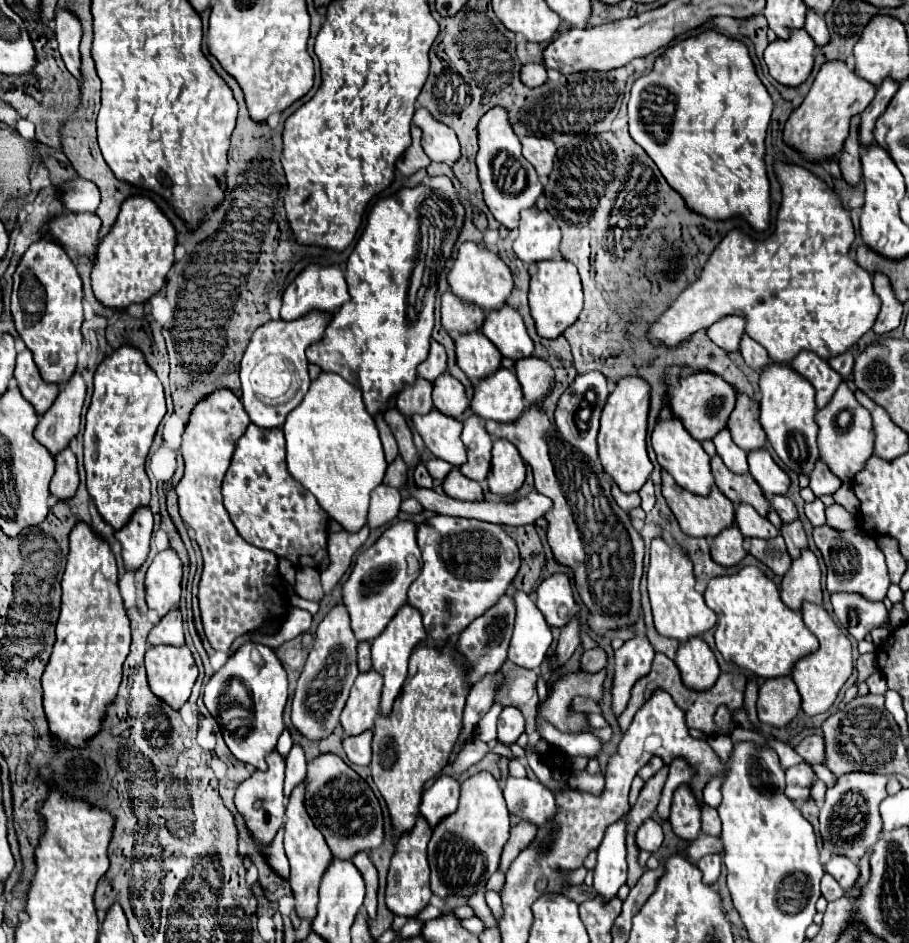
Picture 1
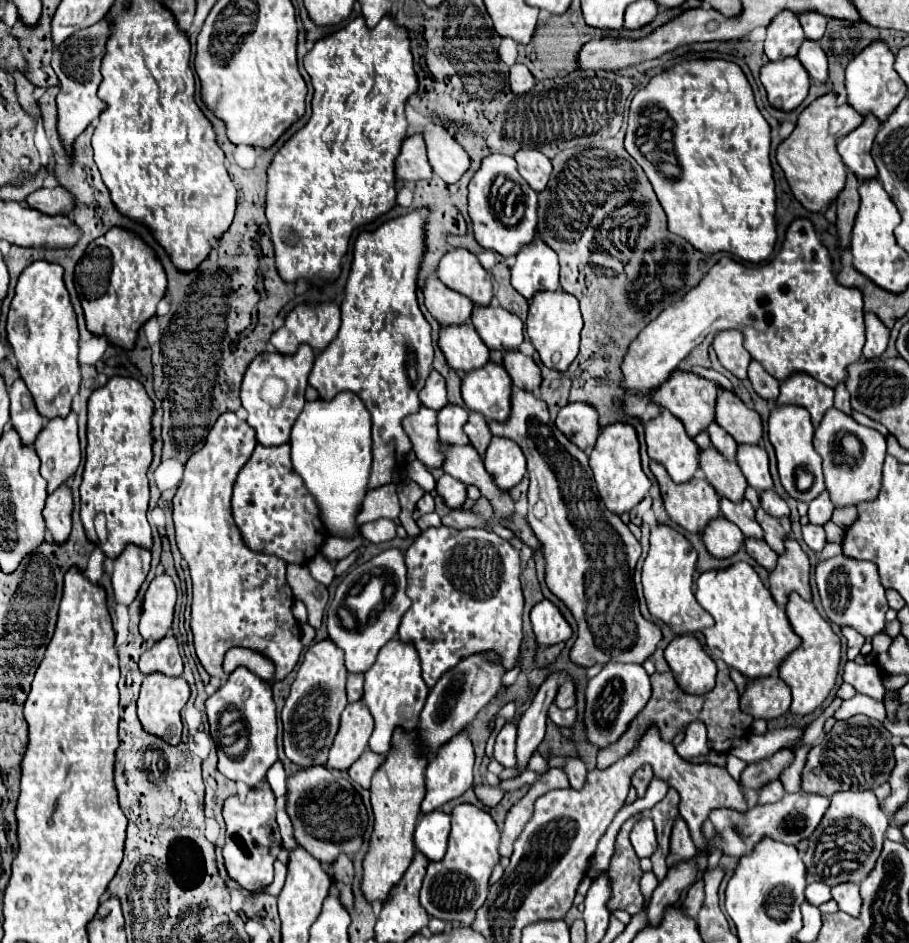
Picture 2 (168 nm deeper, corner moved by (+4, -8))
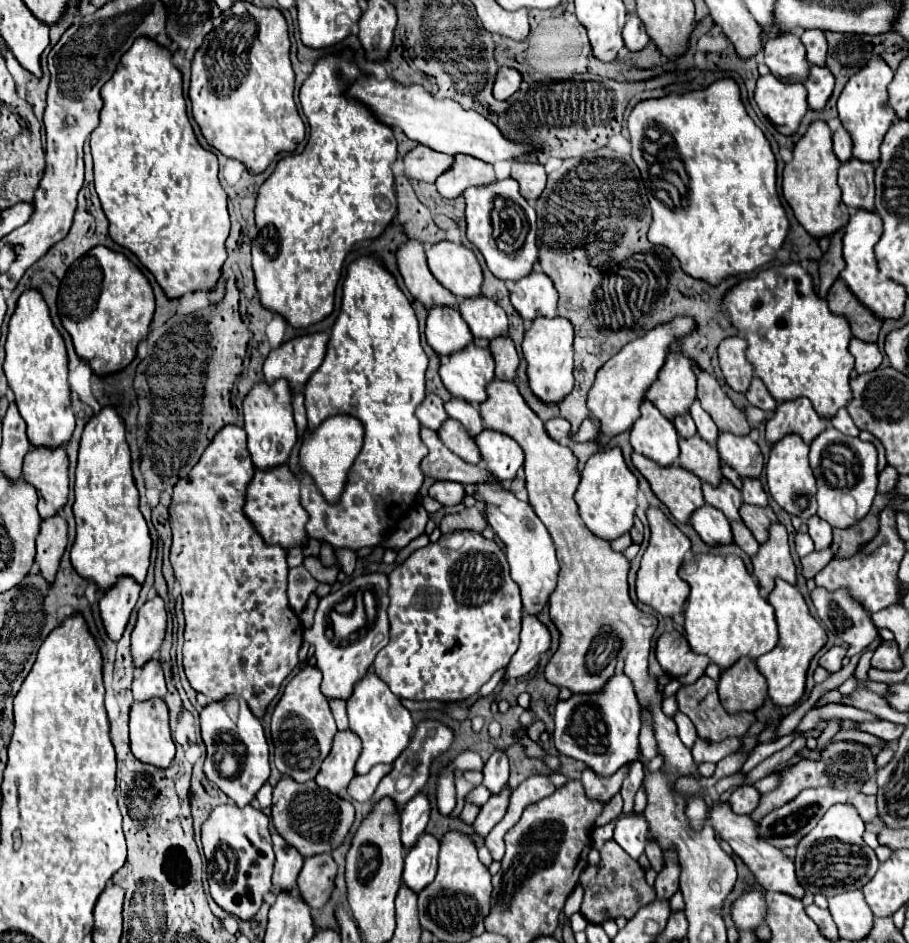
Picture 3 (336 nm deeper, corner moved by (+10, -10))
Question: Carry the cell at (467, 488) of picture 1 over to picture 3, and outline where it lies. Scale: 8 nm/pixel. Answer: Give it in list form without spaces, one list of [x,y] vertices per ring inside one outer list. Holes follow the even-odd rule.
[[[437,481],[431,485],[429,495],[441,505],[459,505],[465,497],[465,489],[461,483],[455,481]]]

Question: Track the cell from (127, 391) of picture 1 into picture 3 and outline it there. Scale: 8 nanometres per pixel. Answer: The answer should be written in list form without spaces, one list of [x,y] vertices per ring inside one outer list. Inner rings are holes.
[[[115,407],[101,409],[81,437],[75,473],[75,521],[77,535],[71,547],[71,565],[79,577],[93,581],[99,591],[109,591],[119,577],[145,583],[149,569],[151,537],[139,511],[139,493],[131,475],[131,453],[125,441],[125,427]]]

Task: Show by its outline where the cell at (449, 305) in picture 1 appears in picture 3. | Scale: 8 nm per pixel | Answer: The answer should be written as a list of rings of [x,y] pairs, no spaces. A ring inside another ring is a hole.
[[[409,239],[397,249],[397,267],[405,287],[417,301],[425,305],[425,309],[431,309],[433,305],[457,305],[455,295],[449,293],[429,271],[421,241]]]

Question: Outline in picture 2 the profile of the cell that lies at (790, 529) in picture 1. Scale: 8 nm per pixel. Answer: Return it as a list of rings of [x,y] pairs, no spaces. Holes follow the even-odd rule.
[[[759,507],[755,513],[757,513],[759,525],[761,525],[763,531],[765,531],[765,541],[769,543],[769,547],[771,547],[777,555],[783,555],[783,551],[785,551],[783,541],[791,535],[791,521],[789,521],[789,517],[781,517],[781,519],[771,517],[771,515],[767,515],[761,507]]]

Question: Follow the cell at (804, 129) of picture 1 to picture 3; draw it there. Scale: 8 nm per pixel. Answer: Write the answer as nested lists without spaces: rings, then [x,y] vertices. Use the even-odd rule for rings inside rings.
[[[823,121],[811,123],[807,133],[801,137],[801,141],[793,149],[793,161],[787,163],[787,169],[783,171],[783,197],[789,201],[797,221],[815,239],[831,237],[833,233],[843,229],[843,221],[835,219],[835,209],[841,205],[837,169],[841,167],[839,161],[845,163],[851,159],[851,137],[845,131],[845,127],[841,127],[833,135],[832,140],[833,149],[831,149],[831,131],[829,131],[827,123],[823,123]]]

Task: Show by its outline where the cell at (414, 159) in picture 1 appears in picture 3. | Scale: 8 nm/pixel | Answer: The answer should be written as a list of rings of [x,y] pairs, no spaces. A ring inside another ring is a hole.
[[[417,145],[403,157],[405,163],[405,177],[417,179],[425,183],[435,183],[435,179],[445,173],[445,169],[453,167],[453,157],[445,153],[437,153],[425,145]]]

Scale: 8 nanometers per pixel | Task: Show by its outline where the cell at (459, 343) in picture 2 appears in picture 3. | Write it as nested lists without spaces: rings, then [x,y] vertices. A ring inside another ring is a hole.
[[[435,305],[429,309],[425,337],[439,357],[449,357],[473,341],[473,335],[461,313],[447,305]]]

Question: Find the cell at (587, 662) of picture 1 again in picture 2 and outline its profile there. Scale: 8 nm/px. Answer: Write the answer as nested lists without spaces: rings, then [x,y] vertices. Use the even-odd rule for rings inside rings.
[[[565,677],[563,685],[559,687],[557,691],[557,697],[555,697],[555,703],[561,707],[561,709],[569,709],[577,703],[577,697],[575,697],[575,683],[571,677]]]

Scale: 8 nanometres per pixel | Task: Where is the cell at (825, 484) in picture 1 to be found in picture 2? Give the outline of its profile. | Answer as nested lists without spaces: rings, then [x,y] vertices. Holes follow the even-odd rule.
[[[823,491],[815,499],[811,499],[811,503],[809,503],[809,521],[817,523],[817,525],[823,525],[825,521],[831,519],[833,509],[835,509],[835,505],[831,503],[827,491]]]

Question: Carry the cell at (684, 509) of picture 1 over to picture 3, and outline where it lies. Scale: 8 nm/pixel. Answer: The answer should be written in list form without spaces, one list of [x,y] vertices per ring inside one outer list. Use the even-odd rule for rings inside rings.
[[[635,451],[631,453],[631,459],[639,473],[649,481],[653,493],[659,497],[661,503],[667,505],[677,521],[687,523],[693,511],[705,505],[701,481],[693,473],[685,471],[679,465],[673,465],[673,469],[665,469],[663,465],[655,465],[655,461],[649,461],[649,457],[641,457],[641,453]]]

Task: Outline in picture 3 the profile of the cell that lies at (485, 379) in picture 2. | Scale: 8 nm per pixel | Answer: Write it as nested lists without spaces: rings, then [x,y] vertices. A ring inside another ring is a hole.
[[[467,345],[459,353],[443,359],[439,375],[451,395],[461,397],[475,407],[487,399],[487,385],[495,379],[495,363],[489,349]]]

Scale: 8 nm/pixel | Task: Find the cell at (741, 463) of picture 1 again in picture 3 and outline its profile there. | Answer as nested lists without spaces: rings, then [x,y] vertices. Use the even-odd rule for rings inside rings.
[[[695,401],[695,403],[689,407],[689,413],[691,413],[691,417],[693,417],[695,425],[697,425],[697,433],[699,433],[707,443],[715,445],[715,443],[717,443],[717,435],[719,435],[719,429],[717,429],[717,425],[713,423],[713,419],[701,409],[701,403]]]

